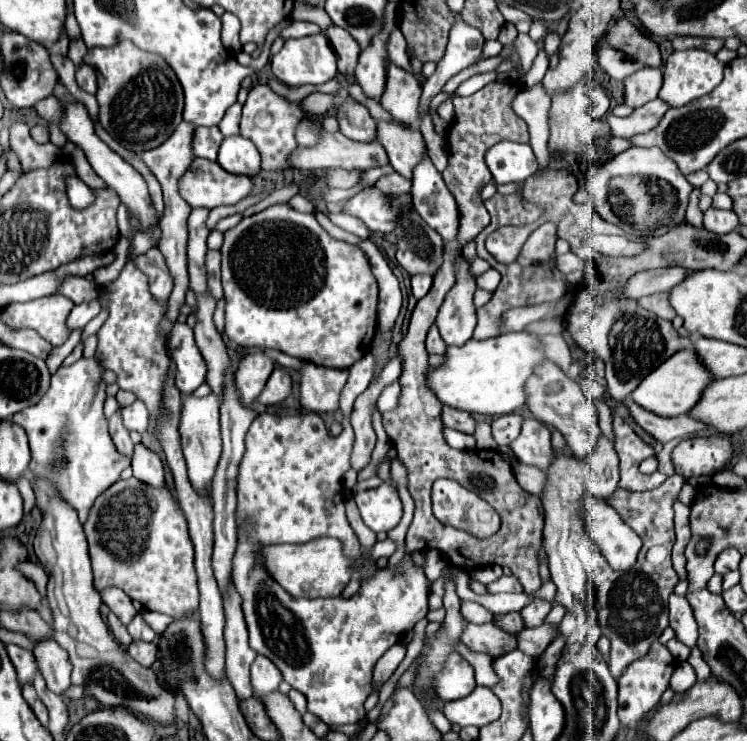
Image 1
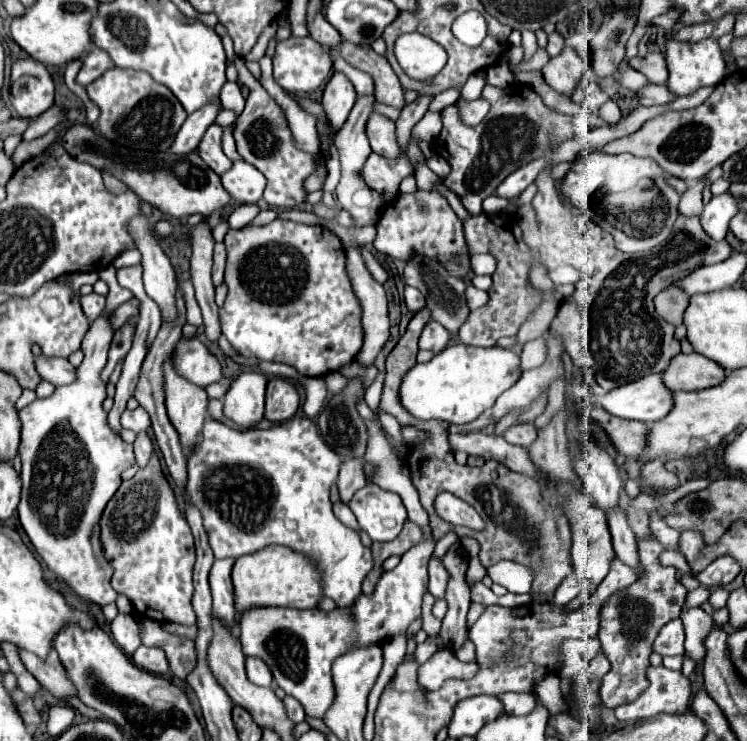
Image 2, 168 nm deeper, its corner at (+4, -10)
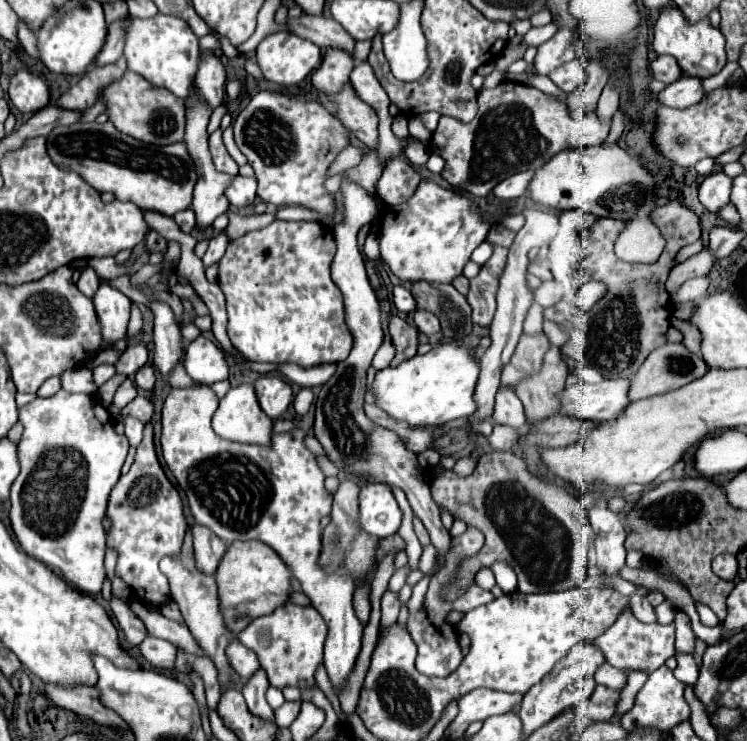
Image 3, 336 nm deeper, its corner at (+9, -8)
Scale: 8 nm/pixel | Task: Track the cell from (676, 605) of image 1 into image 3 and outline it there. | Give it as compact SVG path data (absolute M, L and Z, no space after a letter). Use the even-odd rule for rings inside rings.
M664 600L660 606L656 606L656 616L658 616L660 624L658 622L642 624L632 614L628 614L628 608L626 608L620 614L620 618L602 636L596 638L594 644L598 646L598 650L602 650L606 662L612 664L614 668L654 672L676 652L674 650L674 624L672 622L674 622L678 610L680 608L672 600ZM664 624L668 624L668 626L664 626Z

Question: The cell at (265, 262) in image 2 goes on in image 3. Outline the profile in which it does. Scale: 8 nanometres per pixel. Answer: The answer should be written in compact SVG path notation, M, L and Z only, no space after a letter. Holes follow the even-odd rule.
M274 220L262 230L230 240L218 264L218 284L226 296L228 338L244 358L252 362L290 362L310 368L326 362L342 362L350 354L352 334L344 322L342 294L330 278L334 254L336 242L332 230L318 222Z

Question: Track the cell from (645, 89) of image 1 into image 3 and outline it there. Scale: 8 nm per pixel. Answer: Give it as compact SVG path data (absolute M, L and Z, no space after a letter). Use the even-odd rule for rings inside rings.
M682 76L676 82L668 84L656 98L660 104L670 108L688 108L700 102L702 96L704 96L704 90L700 86L700 80L692 76Z

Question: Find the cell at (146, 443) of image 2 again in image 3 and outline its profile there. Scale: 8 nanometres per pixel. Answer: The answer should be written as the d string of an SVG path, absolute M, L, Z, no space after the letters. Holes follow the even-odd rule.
M128 418L124 424L126 424L126 438L128 438L130 446L136 448L136 446L142 442L142 430L144 430L144 424L142 424L140 420L136 420L136 418Z

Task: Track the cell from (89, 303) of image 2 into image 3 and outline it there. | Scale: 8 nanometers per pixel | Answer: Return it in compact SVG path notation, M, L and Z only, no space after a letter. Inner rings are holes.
M86 268L86 270L80 274L80 280L76 282L76 286L78 286L78 290L80 290L82 294L86 294L88 298L94 298L94 294L96 294L96 290L98 290L98 286L100 286L96 272L94 272L92 268Z

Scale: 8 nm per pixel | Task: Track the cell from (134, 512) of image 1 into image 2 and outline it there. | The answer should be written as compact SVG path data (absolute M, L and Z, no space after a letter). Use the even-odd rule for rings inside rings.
M155 452L147 462L147 466L141 468L131 480L125 480L115 492L115 496L109 500L101 518L101 542L103 542L105 558L115 568L111 580L113 588L117 592L123 592L141 616L147 616L157 622L177 622L187 626L195 624L195 612L191 608L191 596L193 596L191 574L195 564L195 546L191 540L189 524L179 512L177 498L161 470Z

